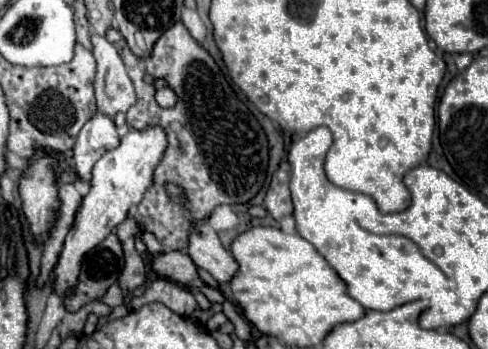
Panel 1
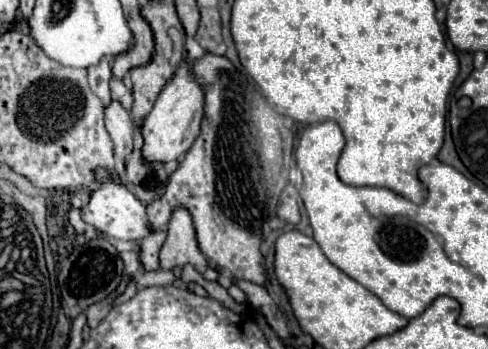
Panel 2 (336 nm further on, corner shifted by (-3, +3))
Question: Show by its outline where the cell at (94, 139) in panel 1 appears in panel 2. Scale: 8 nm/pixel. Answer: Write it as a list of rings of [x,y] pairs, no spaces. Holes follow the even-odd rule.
[[[98,170],[96,176],[98,176],[98,182],[100,182],[100,188],[96,192],[92,192],[92,198],[90,198],[88,206],[84,206],[80,210],[82,212],[82,220],[86,224],[94,226],[104,236],[114,238],[114,240],[136,242],[136,240],[142,240],[144,236],[148,236],[152,232],[152,228],[150,228],[144,204],[128,188],[124,188],[124,184],[112,182],[108,178],[106,170]]]

